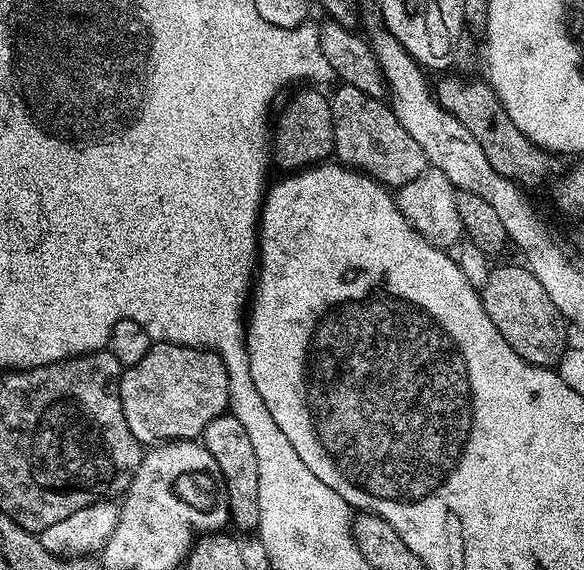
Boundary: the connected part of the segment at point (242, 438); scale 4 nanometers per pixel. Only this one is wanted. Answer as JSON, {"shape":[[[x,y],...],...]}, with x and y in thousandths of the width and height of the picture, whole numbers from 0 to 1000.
{"shape":[[[396,725],[368,732],[361,746],[341,765],[342,775],[368,802],[375,819],[378,846],[385,851],[385,870],[392,881],[392,909],[397,923],[413,932],[438,933],[443,921],[443,814],[437,811],[437,788],[416,754],[416,746]]]}

